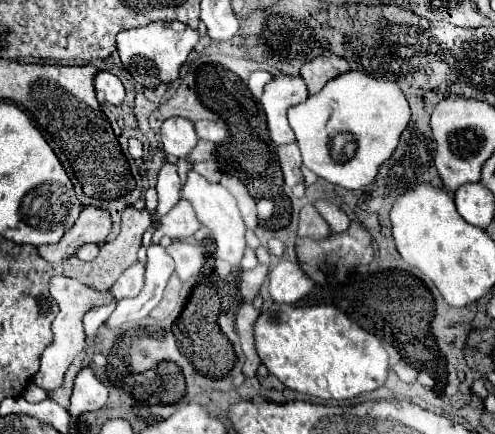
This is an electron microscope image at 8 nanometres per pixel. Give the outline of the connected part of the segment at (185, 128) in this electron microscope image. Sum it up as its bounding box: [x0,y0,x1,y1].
[161,117,199,159]

